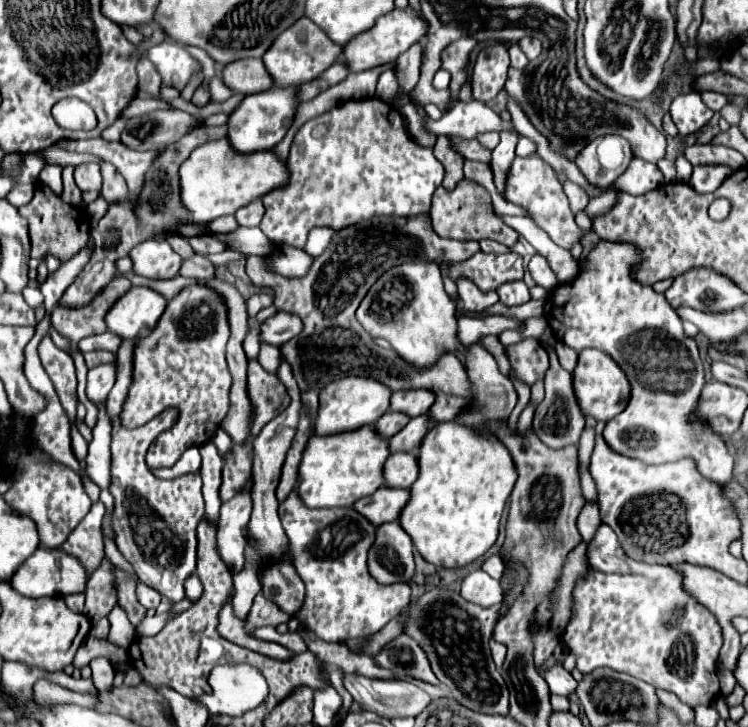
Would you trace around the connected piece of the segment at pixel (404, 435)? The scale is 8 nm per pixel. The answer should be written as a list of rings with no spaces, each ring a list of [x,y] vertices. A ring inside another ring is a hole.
[[[428,416],[412,418],[394,438],[390,438],[390,452],[398,450],[416,450],[428,432]]]

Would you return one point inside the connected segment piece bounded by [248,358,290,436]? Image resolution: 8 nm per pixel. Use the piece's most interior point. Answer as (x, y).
(269, 397)

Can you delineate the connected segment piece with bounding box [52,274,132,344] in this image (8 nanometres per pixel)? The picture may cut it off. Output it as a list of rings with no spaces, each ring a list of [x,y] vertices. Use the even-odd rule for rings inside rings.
[[[116,274],[110,284],[106,284],[104,290],[100,290],[100,294],[96,294],[86,306],[66,308],[62,304],[56,304],[56,308],[52,310],[52,326],[72,344],[78,344],[86,336],[106,332],[104,314],[130,286],[132,284],[126,276]]]

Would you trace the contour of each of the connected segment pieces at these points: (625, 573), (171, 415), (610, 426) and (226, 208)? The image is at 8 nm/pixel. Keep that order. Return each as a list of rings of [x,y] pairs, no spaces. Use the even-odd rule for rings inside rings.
[[[606,524],[598,526],[588,544],[586,562],[588,570],[576,580],[572,616],[562,634],[562,642],[576,656],[576,668],[582,674],[590,674],[596,668],[612,668],[636,676],[654,688],[674,692],[690,708],[710,706],[720,696],[716,660],[722,646],[722,632],[714,614],[704,610],[704,606],[698,606],[698,602],[682,590],[682,574],[672,566],[650,566],[628,558],[620,548],[614,530]]]
[[[124,340],[116,356],[120,356],[118,378],[108,394],[106,406],[112,416],[112,484],[110,492],[114,496],[114,532],[116,546],[124,558],[134,566],[140,582],[136,588],[138,602],[146,608],[156,608],[160,598],[166,596],[172,602],[184,598],[186,580],[196,572],[196,524],[204,516],[202,480],[198,472],[178,476],[174,480],[156,478],[144,462],[144,454],[154,442],[154,436],[170,430],[178,420],[178,408],[164,410],[162,414],[136,430],[126,430],[118,422],[122,402],[130,386],[132,372],[132,350],[136,340]],[[158,590],[158,592],[156,592]],[[162,594],[162,596],[160,596]]]
[[[600,240],[586,256],[586,262],[580,274],[556,286],[546,300],[544,316],[550,328],[558,338],[564,338],[566,346],[582,352],[584,348],[598,348],[614,358],[624,370],[630,382],[630,402],[626,410],[614,416],[604,428],[606,444],[626,458],[634,458],[646,464],[664,464],[676,462],[678,458],[694,458],[698,472],[712,482],[728,482],[732,478],[732,456],[726,448],[726,442],[706,430],[702,424],[688,424],[686,418],[694,412],[704,386],[704,368],[698,354],[698,346],[682,330],[682,320],[674,308],[666,302],[664,294],[652,290],[652,286],[642,286],[630,278],[632,266],[640,260],[638,250],[632,244]]]
[[[226,138],[198,146],[186,162],[182,162],[178,174],[182,206],[190,210],[194,224],[210,224],[220,216],[236,214],[238,208],[288,182],[286,162],[280,162],[272,150],[240,154],[230,148]]]

